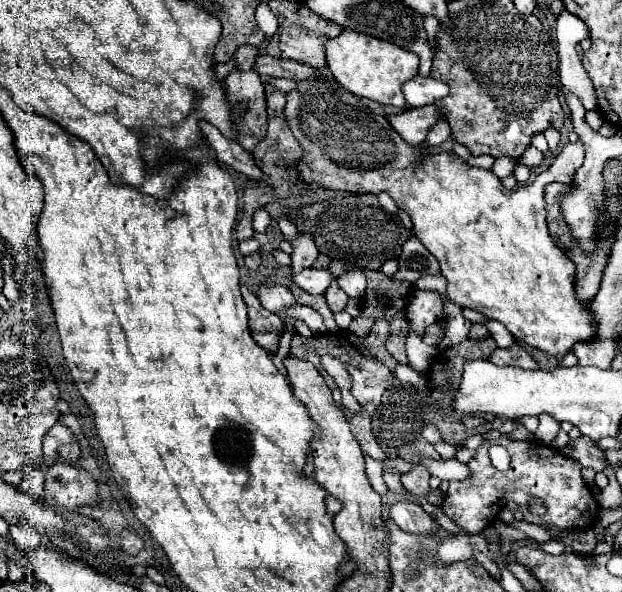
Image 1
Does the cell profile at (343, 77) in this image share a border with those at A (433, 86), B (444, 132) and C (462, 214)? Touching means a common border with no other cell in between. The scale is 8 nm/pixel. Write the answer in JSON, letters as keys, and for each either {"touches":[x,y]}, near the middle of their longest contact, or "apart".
{"A":{"touches":[403,92]},"B":"apart","C":{"touches":[340,83]}}

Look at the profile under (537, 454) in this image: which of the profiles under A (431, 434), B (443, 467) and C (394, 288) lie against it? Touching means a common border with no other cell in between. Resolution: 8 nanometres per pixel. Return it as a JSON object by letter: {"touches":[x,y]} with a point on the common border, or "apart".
{"A":"apart","B":{"touches":[463,478]},"C":"apart"}

